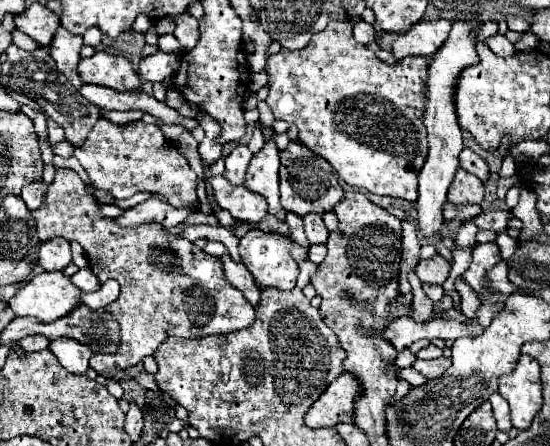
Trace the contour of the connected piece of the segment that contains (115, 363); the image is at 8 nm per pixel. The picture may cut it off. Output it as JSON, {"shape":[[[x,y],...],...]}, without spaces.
{"shape":[[[73,170],[55,172],[55,178],[49,184],[45,202],[41,204],[41,208],[33,210],[31,214],[37,222],[37,234],[41,242],[47,242],[55,236],[61,236],[69,242],[77,240],[83,246],[89,258],[89,268],[95,272],[99,282],[105,282],[107,278],[115,278],[121,286],[119,298],[107,306],[107,310],[113,314],[113,318],[121,326],[121,346],[115,354],[93,354],[89,360],[89,366],[105,378],[113,378],[115,372],[139,364],[145,356],[153,354],[157,346],[169,336],[203,338],[209,334],[229,334],[229,332],[251,326],[255,320],[255,308],[245,300],[243,292],[235,290],[223,278],[223,266],[219,258],[205,254],[187,238],[167,232],[161,224],[143,224],[135,228],[123,228],[115,224],[115,220],[99,216],[97,200],[87,192],[83,180]]]}

